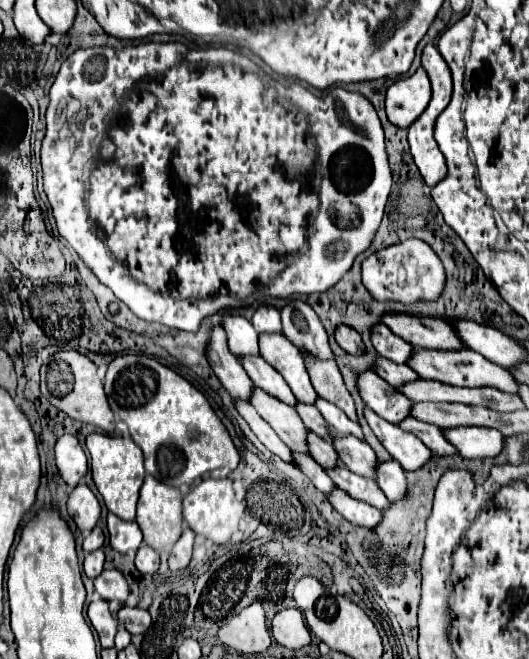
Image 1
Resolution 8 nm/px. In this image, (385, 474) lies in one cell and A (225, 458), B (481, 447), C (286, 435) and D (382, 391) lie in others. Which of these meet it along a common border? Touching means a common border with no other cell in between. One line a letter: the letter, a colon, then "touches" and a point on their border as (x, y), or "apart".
A: apart
B: apart
C: apart
D: apart

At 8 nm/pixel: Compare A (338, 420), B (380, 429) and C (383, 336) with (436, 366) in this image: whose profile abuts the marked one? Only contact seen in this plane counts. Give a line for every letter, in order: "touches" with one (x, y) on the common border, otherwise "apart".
A: apart
B: apart
C: touches (410, 354)

